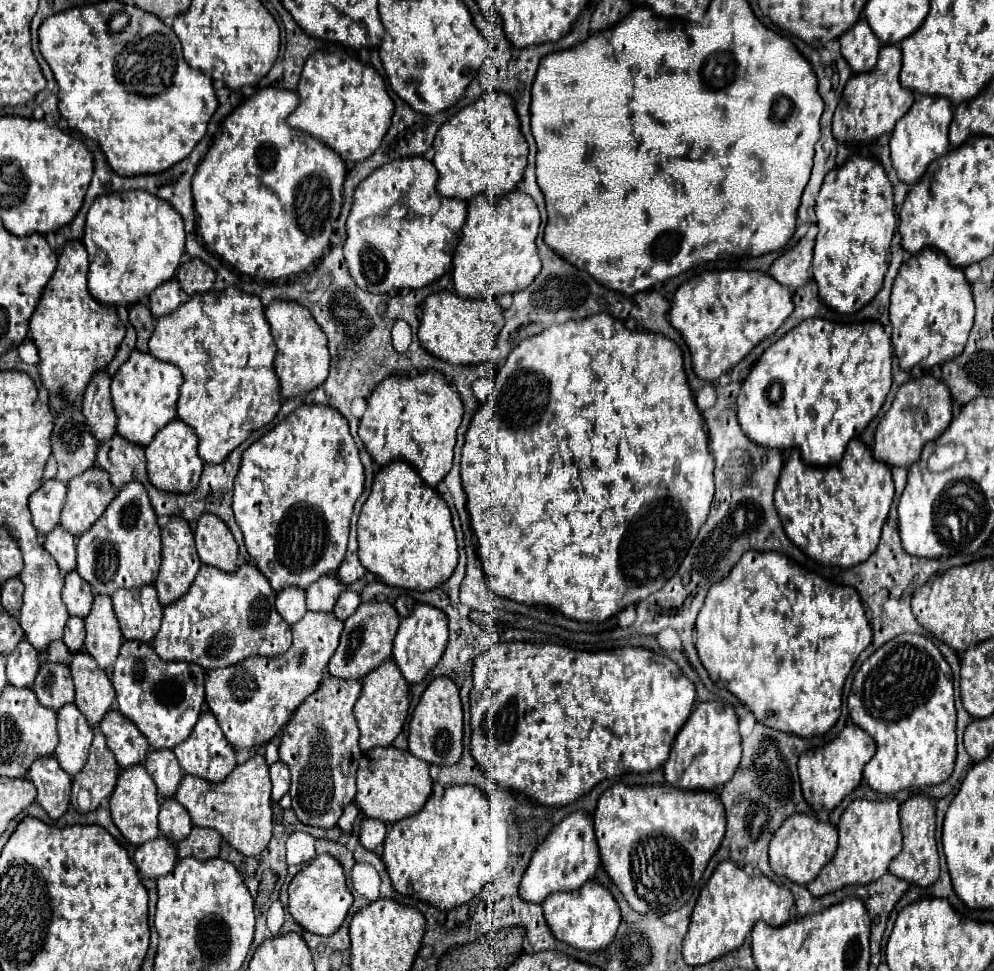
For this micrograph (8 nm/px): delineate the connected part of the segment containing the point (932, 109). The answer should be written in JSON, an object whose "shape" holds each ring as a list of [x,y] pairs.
{"shape":[[[922,95],[914,101],[912,109],[896,123],[896,129],[892,131],[890,137],[890,157],[900,181],[904,181],[906,185],[920,181],[928,165],[950,151],[948,143],[950,121],[952,121],[952,105],[946,97]]]}

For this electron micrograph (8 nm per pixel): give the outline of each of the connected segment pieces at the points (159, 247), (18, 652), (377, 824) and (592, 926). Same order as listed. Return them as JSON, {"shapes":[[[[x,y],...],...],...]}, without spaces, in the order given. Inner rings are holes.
{"shapes":[[[[120,191],[98,197],[86,217],[82,243],[88,251],[88,291],[102,305],[134,305],[162,283],[170,281],[184,255],[184,223],[176,209],[170,209],[148,191]]],[[[20,641],[18,647],[8,655],[6,677],[12,687],[32,687],[40,667],[40,659],[36,649],[28,641]]],[[[362,819],[358,839],[360,839],[360,845],[364,845],[364,849],[376,851],[376,847],[384,843],[384,837],[386,837],[386,825],[382,821]]],[[[590,879],[572,893],[554,893],[552,897],[548,897],[548,901],[544,901],[542,909],[552,935],[558,941],[564,941],[582,951],[596,953],[606,949],[614,941],[614,935],[620,925],[618,903],[614,901],[612,893],[604,889],[596,879]]]]}

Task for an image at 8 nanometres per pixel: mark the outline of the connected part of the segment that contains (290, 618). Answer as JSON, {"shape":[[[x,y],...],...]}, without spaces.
{"shape":[[[284,587],[276,597],[276,609],[286,623],[294,623],[306,613],[306,593],[298,587]]]}

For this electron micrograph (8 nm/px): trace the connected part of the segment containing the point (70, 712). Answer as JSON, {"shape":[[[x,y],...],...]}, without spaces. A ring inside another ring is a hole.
{"shape":[[[74,703],[64,705],[58,711],[58,735],[60,743],[54,751],[54,757],[58,759],[60,767],[72,777],[86,765],[88,749],[94,737],[90,725]]]}

